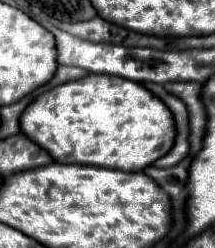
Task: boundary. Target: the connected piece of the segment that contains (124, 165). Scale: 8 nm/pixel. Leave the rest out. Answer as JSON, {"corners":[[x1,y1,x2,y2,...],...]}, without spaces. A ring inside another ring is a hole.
{"corners":[[89,74,37,96,21,116,21,130,61,164,95,164,137,172,163,158,175,144,171,110,139,82]]}

